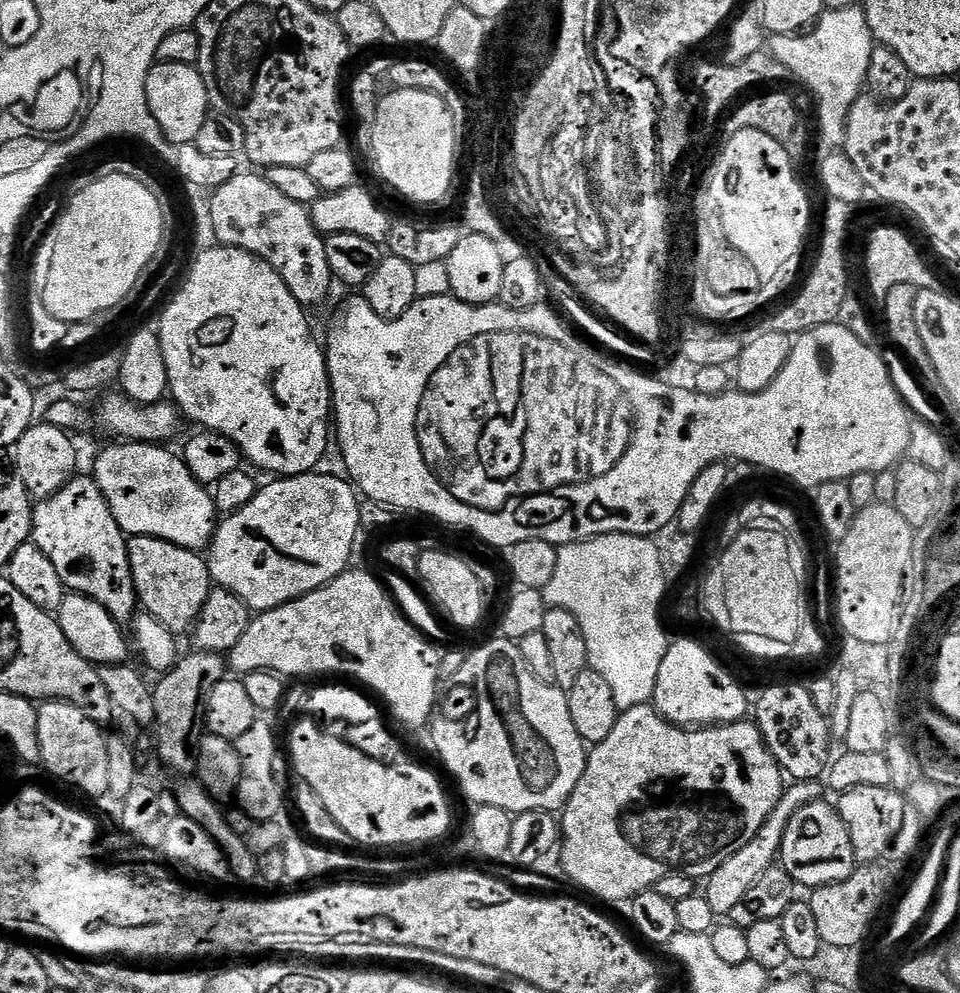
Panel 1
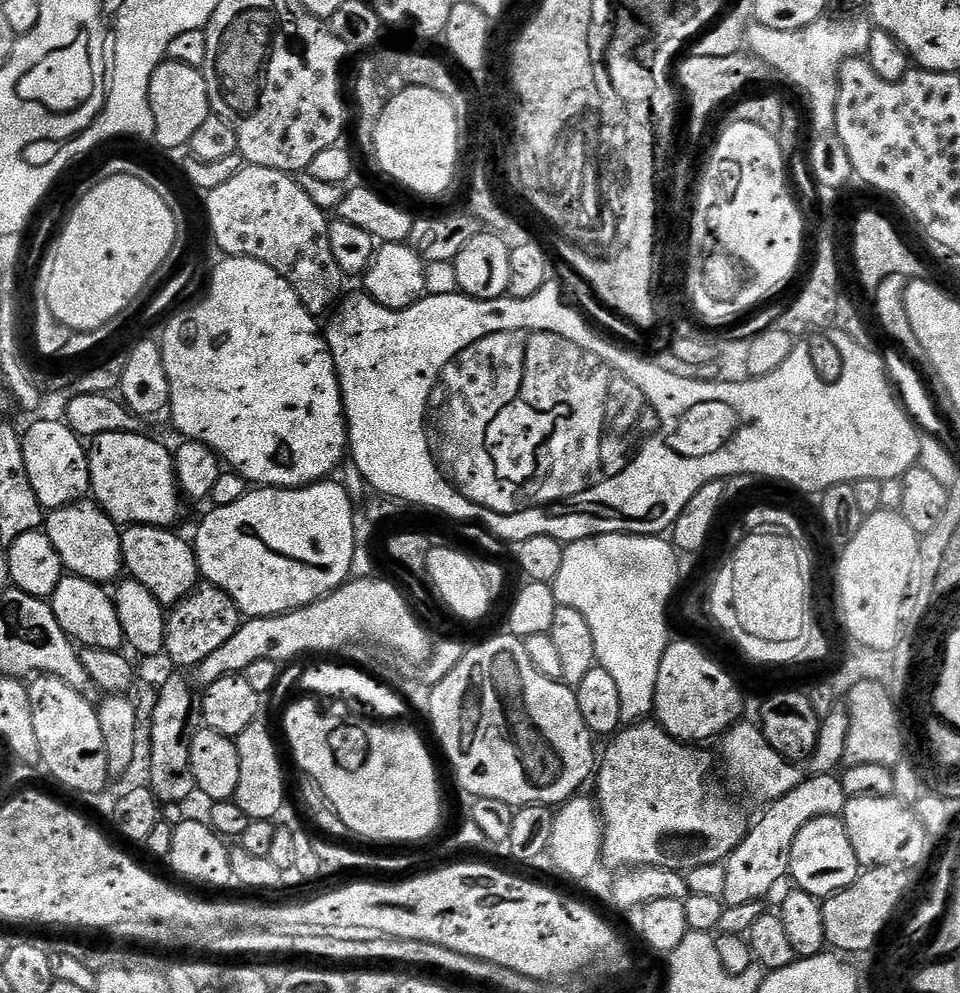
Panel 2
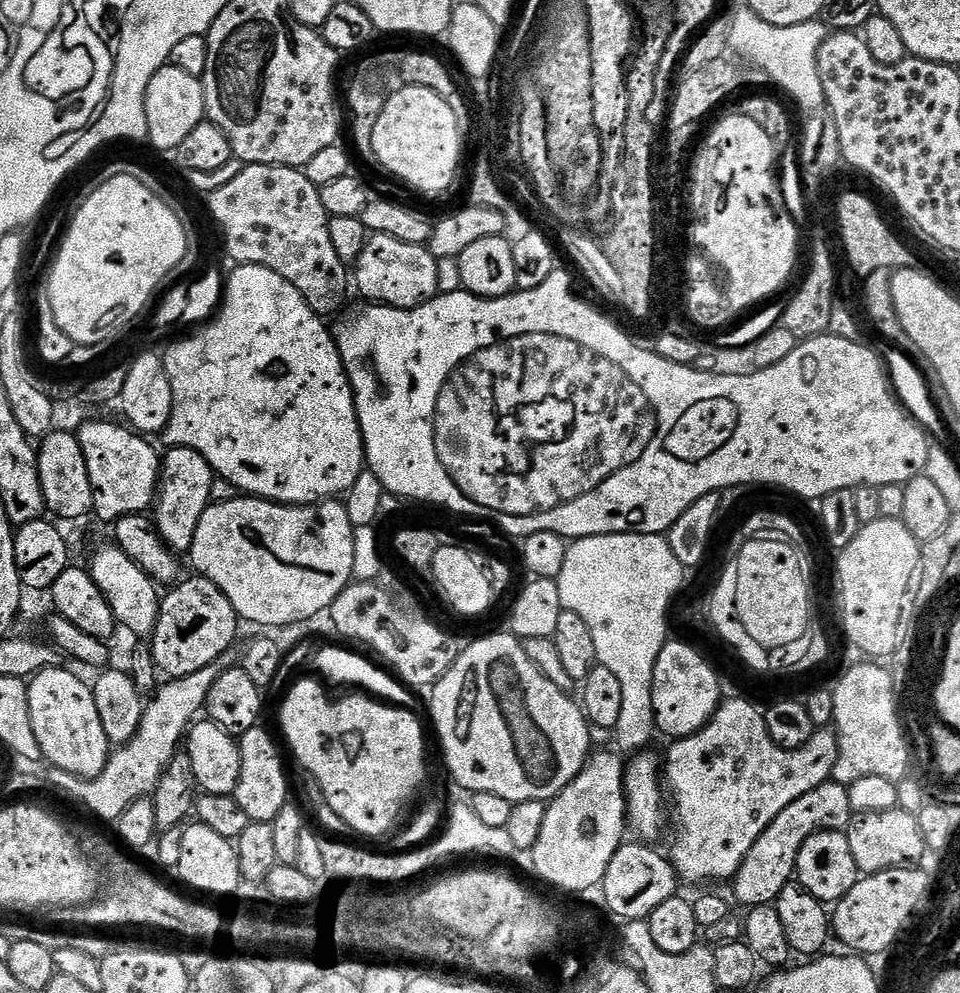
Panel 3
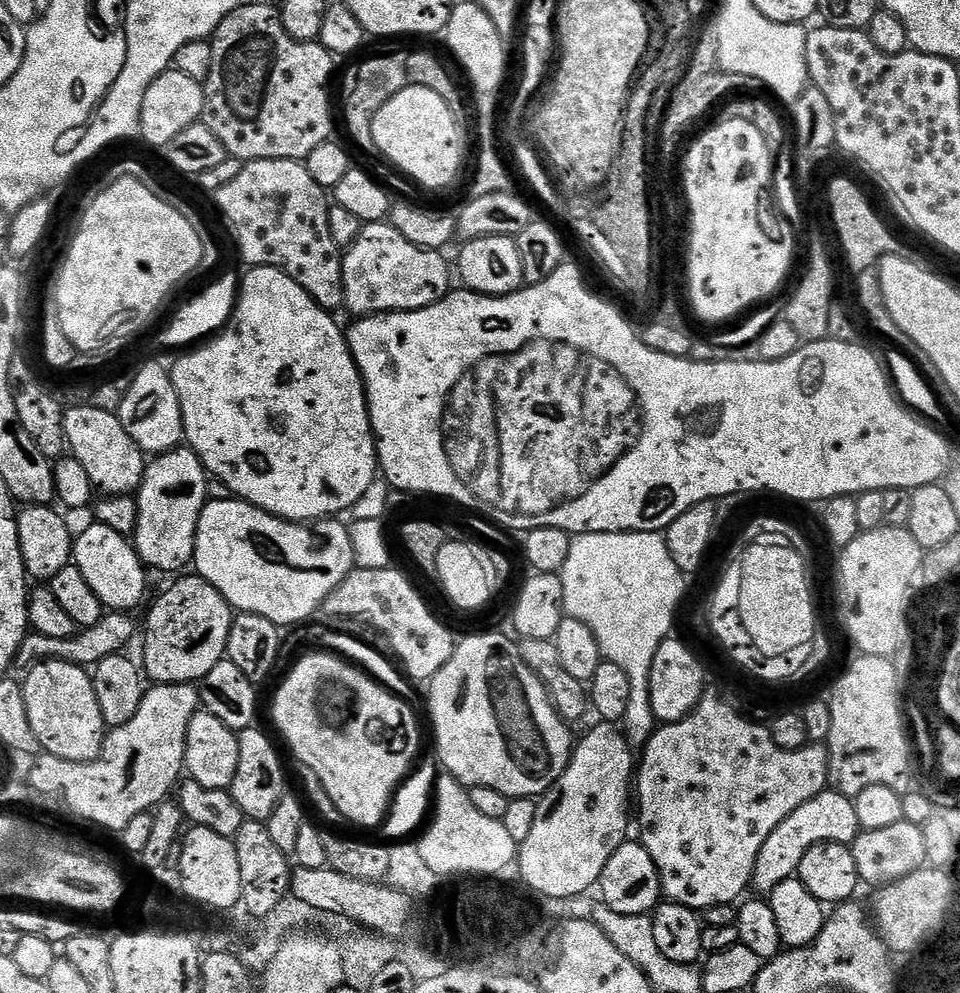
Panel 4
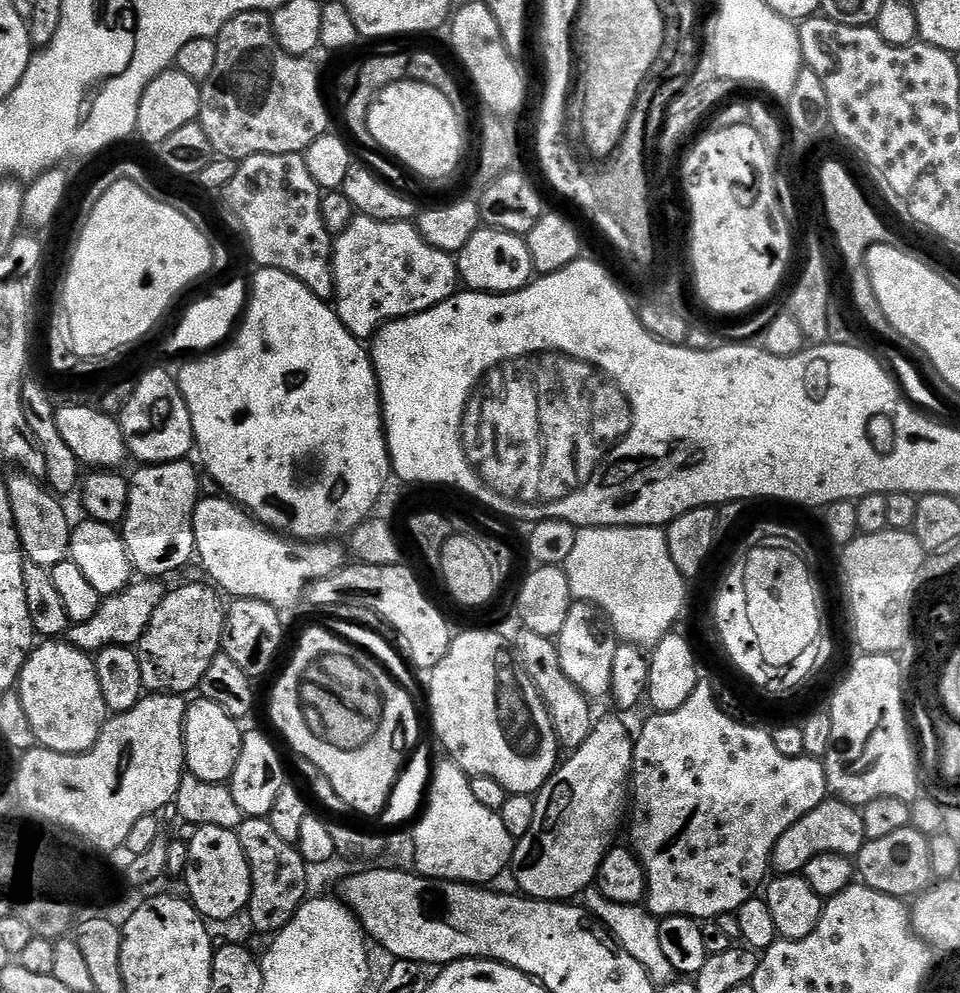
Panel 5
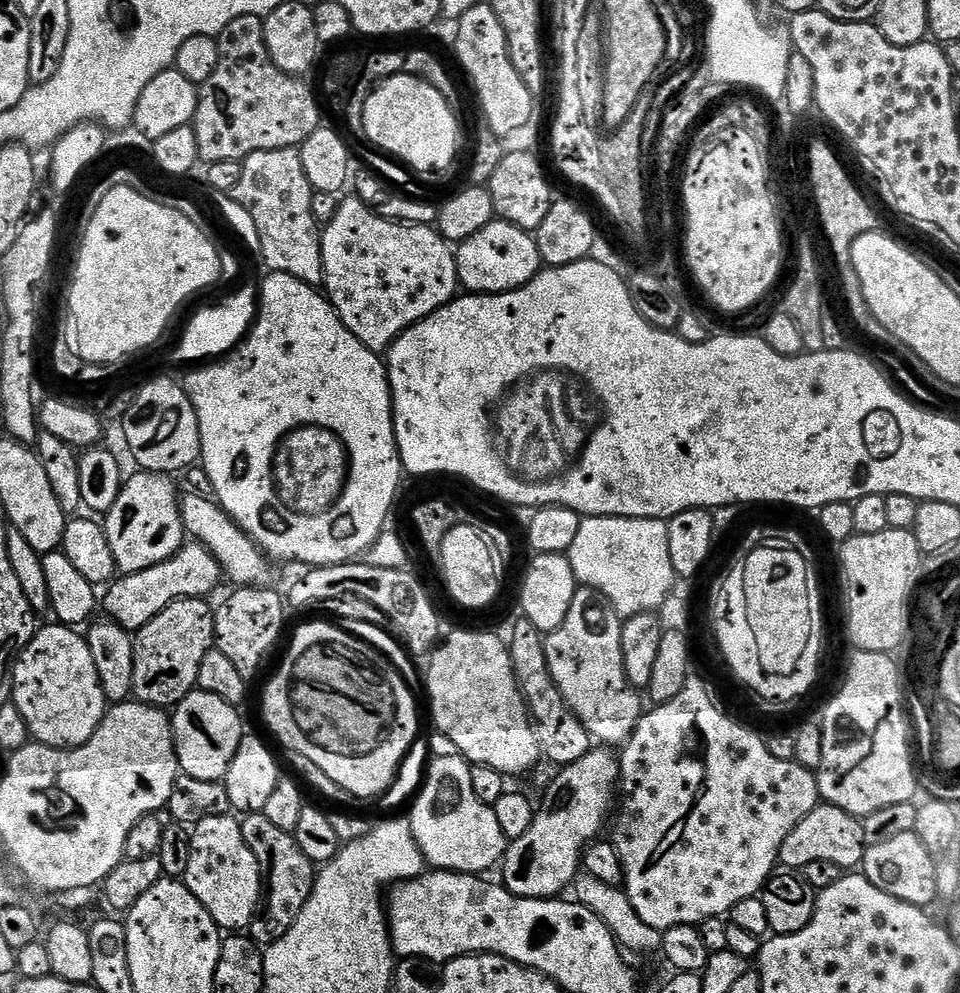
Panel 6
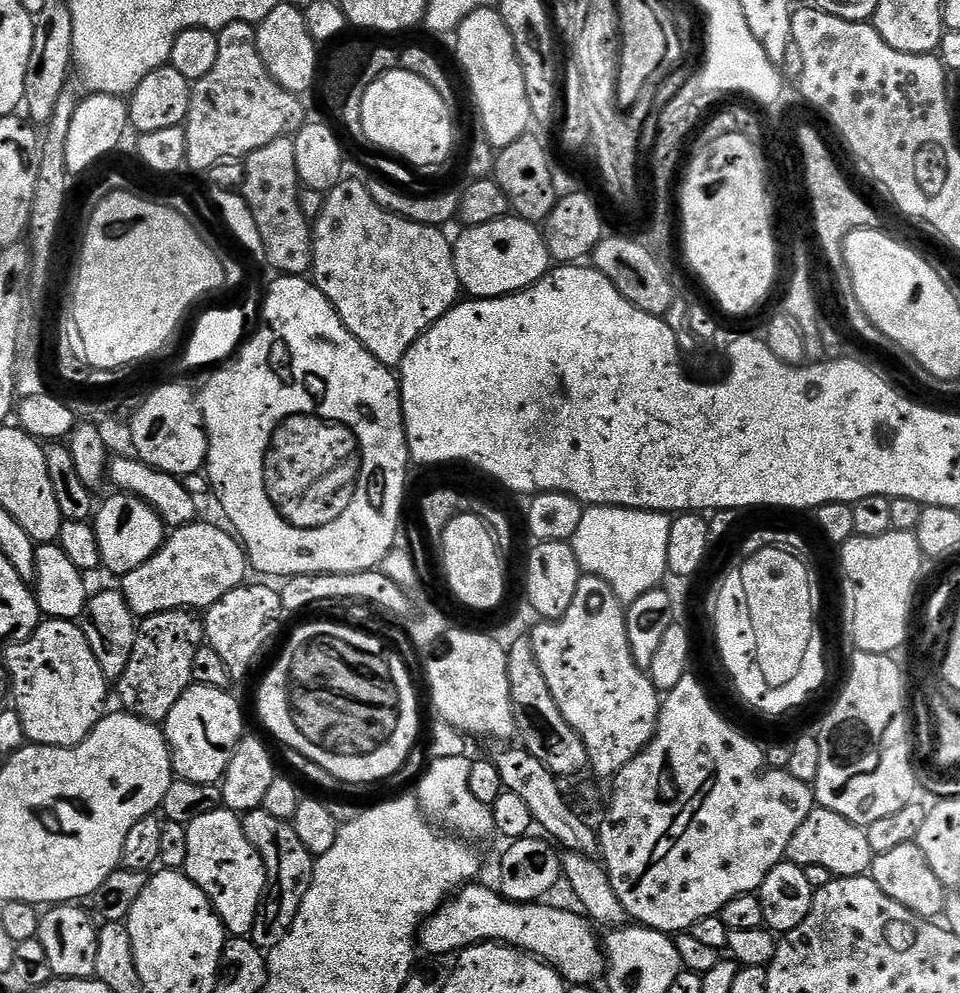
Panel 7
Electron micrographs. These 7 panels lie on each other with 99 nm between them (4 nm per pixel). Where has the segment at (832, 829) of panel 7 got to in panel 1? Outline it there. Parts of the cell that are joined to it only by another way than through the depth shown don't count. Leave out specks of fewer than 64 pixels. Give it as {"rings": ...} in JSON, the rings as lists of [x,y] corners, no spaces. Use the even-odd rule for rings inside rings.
{"rings":[[[814,780],[789,783],[783,794],[780,795],[778,806],[774,806],[770,818],[766,818],[762,830],[758,830],[758,834],[754,834],[754,838],[750,838],[750,842],[746,842],[746,846],[742,846],[742,850],[738,850],[738,854],[726,858],[726,862],[722,862],[722,866],[718,866],[718,870],[714,870],[714,874],[707,877],[706,895],[710,908],[714,910],[717,918],[731,917],[734,906],[741,904],[746,898],[746,894],[750,894],[754,882],[758,882],[758,878],[762,878],[762,874],[766,874],[766,870],[774,867],[780,859],[780,847],[790,818],[794,818],[794,814],[798,810],[802,810],[802,806],[821,799],[825,795],[824,792],[826,792],[825,785]]]}

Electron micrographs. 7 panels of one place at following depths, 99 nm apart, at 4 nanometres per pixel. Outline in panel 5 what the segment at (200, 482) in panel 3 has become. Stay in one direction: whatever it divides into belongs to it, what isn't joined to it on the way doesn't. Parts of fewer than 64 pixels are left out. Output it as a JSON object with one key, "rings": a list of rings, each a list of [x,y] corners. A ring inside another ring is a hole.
{"rings":[[[187,459],[169,464],[137,467],[128,485],[128,510],[122,521],[122,537],[133,573],[144,578],[165,578],[171,572],[193,563],[196,539],[192,515],[201,499],[198,468]]]}

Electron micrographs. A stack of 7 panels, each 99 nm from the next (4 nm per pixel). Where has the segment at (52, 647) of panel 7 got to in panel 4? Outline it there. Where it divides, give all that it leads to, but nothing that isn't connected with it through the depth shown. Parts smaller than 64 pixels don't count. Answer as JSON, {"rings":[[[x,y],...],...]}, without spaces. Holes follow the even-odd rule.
{"rings":[[[42,660],[31,665],[27,672],[28,677],[22,680],[26,710],[30,730],[34,730],[34,738],[38,738],[41,749],[47,755],[66,758],[70,762],[90,762],[99,758],[106,725],[102,710],[98,710],[89,669],[70,662]]]}

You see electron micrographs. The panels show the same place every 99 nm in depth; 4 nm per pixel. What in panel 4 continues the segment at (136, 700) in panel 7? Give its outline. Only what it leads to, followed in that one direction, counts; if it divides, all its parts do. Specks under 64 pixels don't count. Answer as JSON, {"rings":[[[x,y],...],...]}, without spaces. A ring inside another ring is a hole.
{"rings":[[[184,574],[179,578],[173,579],[176,581],[153,602],[152,609],[148,612],[148,621],[142,624],[142,636],[144,632],[144,660],[142,659],[142,672],[153,685],[196,684],[197,682],[202,682],[206,678],[206,674],[210,674],[210,670],[214,670],[214,666],[218,666],[218,662],[225,659],[228,650],[228,639],[230,638],[230,626],[234,619],[234,609],[228,605],[226,598],[222,598],[222,594],[217,588],[210,586],[210,582],[206,582],[198,574],[188,575],[189,574]]]}

